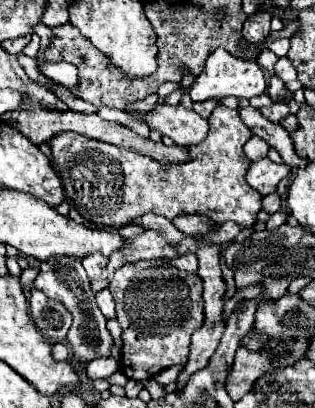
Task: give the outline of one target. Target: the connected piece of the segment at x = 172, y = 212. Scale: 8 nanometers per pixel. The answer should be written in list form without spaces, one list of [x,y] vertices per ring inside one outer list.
[[[216,106],[214,112],[208,116],[208,136],[194,146],[188,146],[188,160],[176,162],[164,166],[156,158],[150,158],[146,154],[140,154],[132,148],[112,146],[102,140],[94,140],[90,136],[82,136],[78,132],[60,132],[48,140],[48,146],[52,150],[52,168],[62,180],[62,186],[66,190],[68,204],[86,220],[98,224],[98,226],[110,226],[110,228],[122,228],[146,212],[154,212],[160,216],[166,216],[168,220],[174,220],[180,214],[204,214],[212,218],[216,224],[222,224],[226,220],[238,222],[242,228],[248,228],[254,224],[256,214],[262,208],[262,194],[258,190],[252,190],[252,186],[244,180],[244,174],[248,170],[248,160],[242,154],[242,146],[252,136],[250,130],[246,130],[246,124],[238,118],[236,110],[230,110],[226,106]]]

